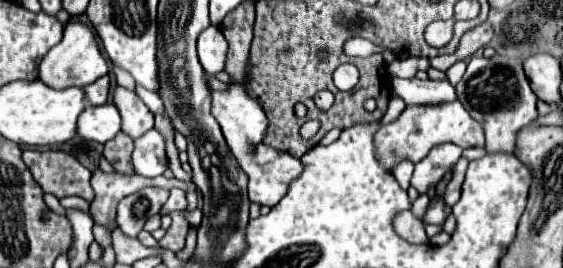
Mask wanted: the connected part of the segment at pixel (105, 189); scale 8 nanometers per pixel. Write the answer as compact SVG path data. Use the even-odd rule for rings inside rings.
M101 169L93 171L91 187L95 191L95 201L91 203L91 213L95 223L111 229L111 219L117 213L117 203L147 185L149 179L141 175L125 175L117 171L103 173Z

